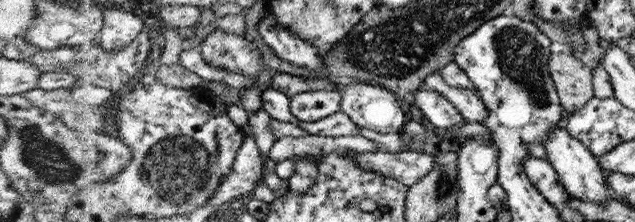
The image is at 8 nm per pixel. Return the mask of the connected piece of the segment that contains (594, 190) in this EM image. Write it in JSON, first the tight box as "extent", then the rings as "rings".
{"extent":[544,116,611,204],"rings":[[[567,116],[561,119],[561,122],[547,134],[544,144],[546,150],[545,160],[550,162],[550,165],[557,172],[561,180],[561,184],[565,186],[565,190],[570,196],[581,201],[587,201],[595,204],[601,203],[601,201],[607,201],[611,198],[609,192],[607,192],[607,182],[605,182],[605,174],[603,170],[599,168],[599,163],[595,160],[595,156],[591,154],[590,149],[571,136],[566,128]]]}

